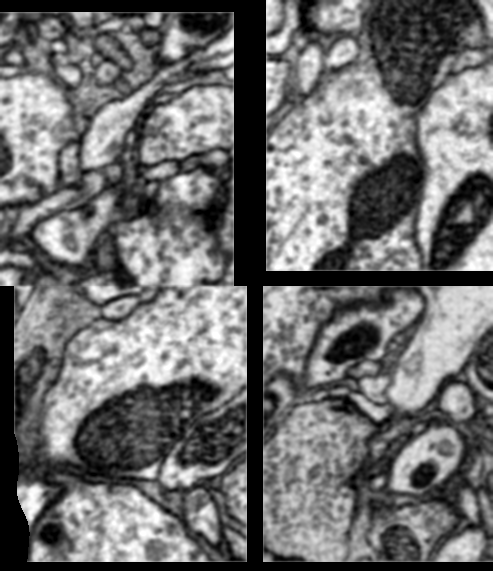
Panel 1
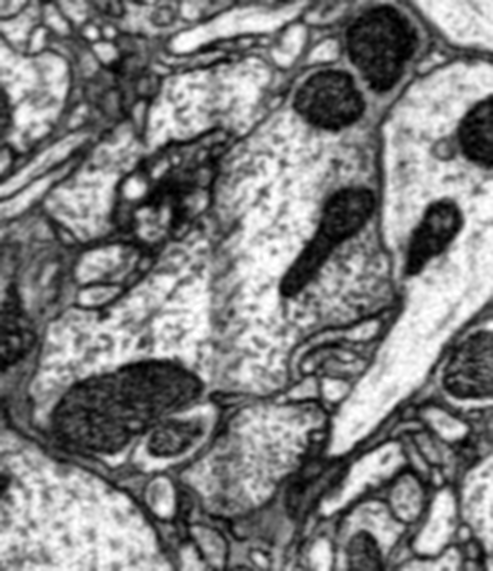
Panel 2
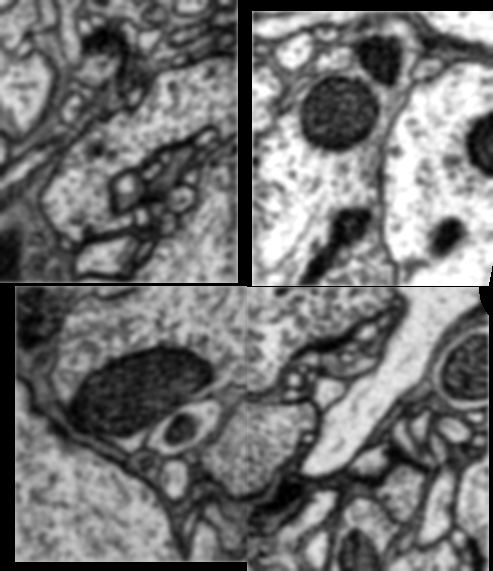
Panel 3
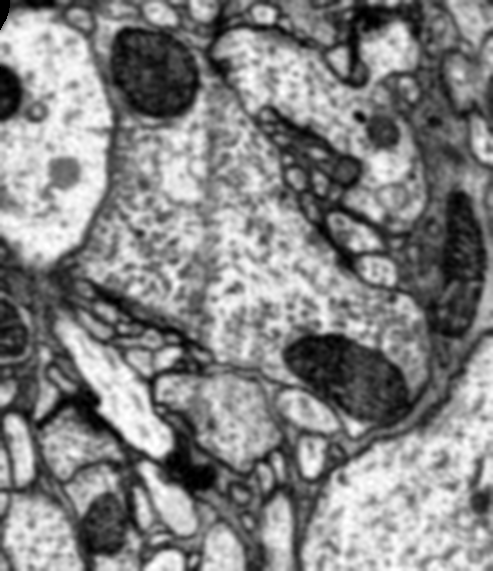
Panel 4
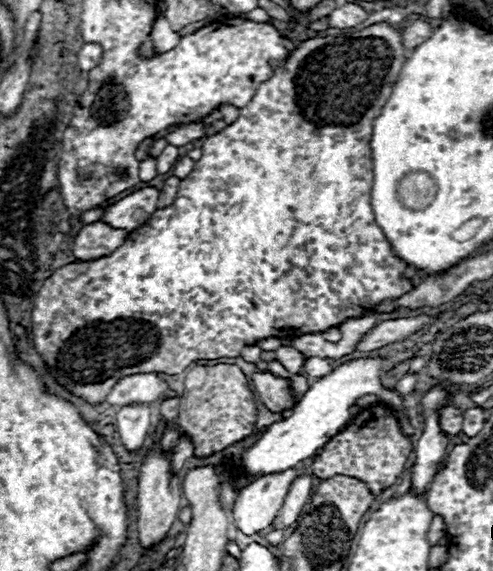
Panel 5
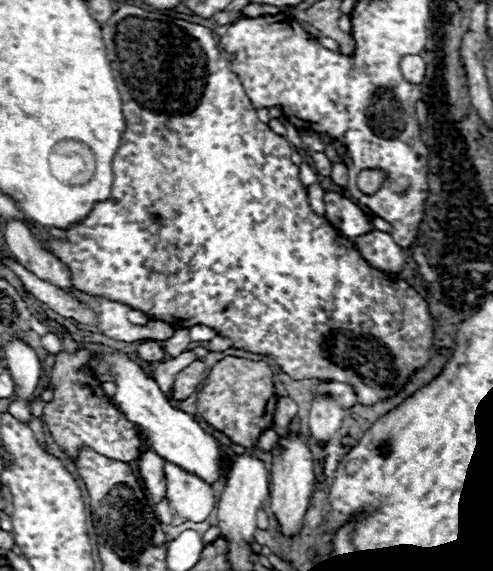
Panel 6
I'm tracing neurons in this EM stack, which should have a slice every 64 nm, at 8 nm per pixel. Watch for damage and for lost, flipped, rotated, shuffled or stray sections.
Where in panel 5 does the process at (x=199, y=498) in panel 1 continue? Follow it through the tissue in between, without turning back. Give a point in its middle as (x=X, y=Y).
(x=134, y=421)

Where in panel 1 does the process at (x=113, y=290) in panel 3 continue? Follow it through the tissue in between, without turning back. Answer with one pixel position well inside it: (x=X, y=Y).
(x=119, y=309)

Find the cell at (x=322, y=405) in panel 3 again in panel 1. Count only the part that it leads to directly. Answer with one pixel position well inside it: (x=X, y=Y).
(x=374, y=388)

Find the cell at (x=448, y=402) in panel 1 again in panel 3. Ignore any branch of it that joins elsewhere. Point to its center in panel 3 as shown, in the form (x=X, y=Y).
(x=458, y=433)

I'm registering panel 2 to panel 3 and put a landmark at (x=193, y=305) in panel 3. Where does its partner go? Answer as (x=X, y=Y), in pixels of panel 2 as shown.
(x=178, y=314)

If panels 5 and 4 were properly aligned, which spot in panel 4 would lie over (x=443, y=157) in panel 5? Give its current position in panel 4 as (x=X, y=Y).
(x=42, y=135)

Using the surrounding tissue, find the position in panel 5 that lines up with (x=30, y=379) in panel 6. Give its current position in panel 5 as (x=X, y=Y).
(x=431, y=410)

